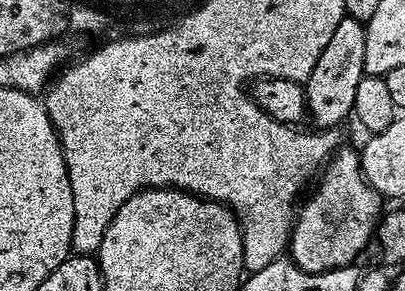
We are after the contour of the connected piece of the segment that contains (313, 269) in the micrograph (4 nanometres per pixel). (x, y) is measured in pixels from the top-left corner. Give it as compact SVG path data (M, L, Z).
M357 148L342 149L338 154L329 158L324 172L321 174L322 182L318 185L318 190L306 201L306 206L299 208L296 213L296 220L293 222L290 231L290 243L288 246L288 256L296 262L304 271L309 273L323 273L329 269L339 269L345 265L355 264L358 256L366 249L366 244L371 244L376 233L376 226L383 216L384 198L381 193L375 191L366 182L366 177L362 173L362 159Z

